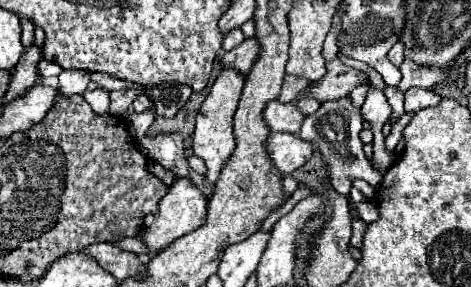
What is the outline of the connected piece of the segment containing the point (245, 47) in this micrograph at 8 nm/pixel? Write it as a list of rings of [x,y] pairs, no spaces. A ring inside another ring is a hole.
[[[250,37],[250,39],[244,39],[232,51],[224,53],[222,65],[238,69],[240,73],[248,73],[252,69],[252,65],[254,65],[254,61],[256,61],[258,55],[260,55],[260,43],[258,43],[256,37]]]

